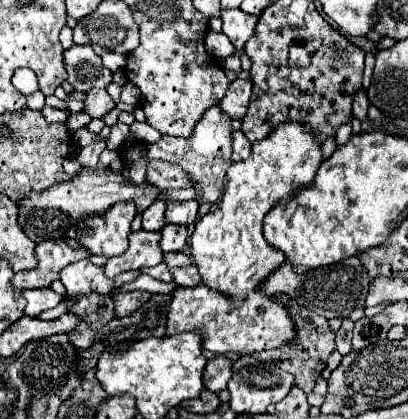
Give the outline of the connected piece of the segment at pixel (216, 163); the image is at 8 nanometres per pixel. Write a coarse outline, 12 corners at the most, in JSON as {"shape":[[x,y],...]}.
{"shape":[[207,109],[187,139],[129,141],[141,155],[175,161],[195,181],[197,203],[215,203],[231,165],[231,117]]}

